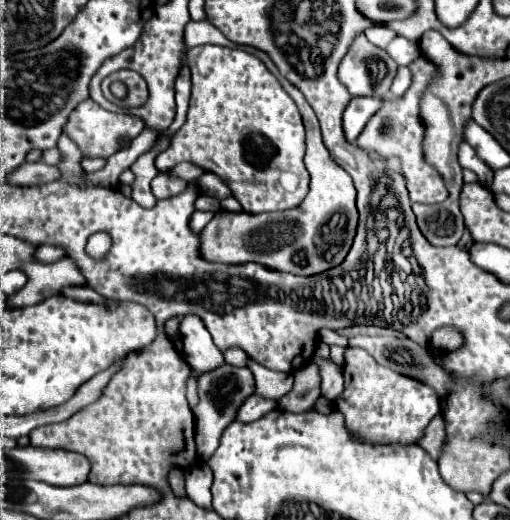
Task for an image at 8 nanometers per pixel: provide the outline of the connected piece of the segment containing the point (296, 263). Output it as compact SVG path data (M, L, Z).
M240 45L238 49L244 49L258 59L266 63L266 67L278 77L282 87L288 91L288 95L296 101L302 121L306 127L306 169L310 173L310 193L306 199L290 211L276 211L276 213L228 213L222 211L218 213L204 231L200 231L200 251L206 261L216 263L262 263L270 269L276 271L288 271L296 275L318 275L324 273L344 261L352 247L352 239L356 233L356 223L358 223L358 211L356 211L356 189L352 183L352 177L342 169L336 167L336 163L330 159L328 149L322 143L320 135L320 125L318 119L304 99L302 91L288 83L272 63L272 59L256 49L256 47L244 47Z

